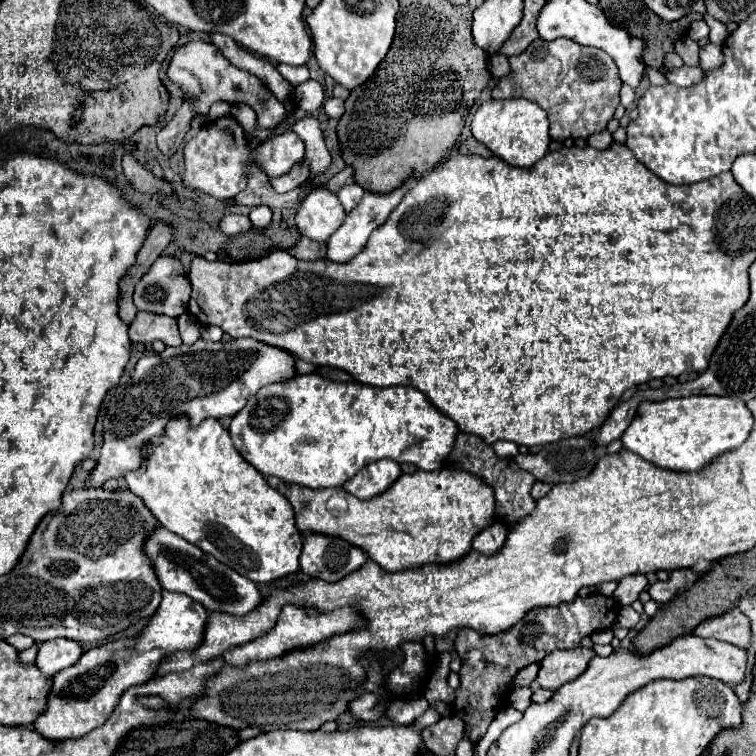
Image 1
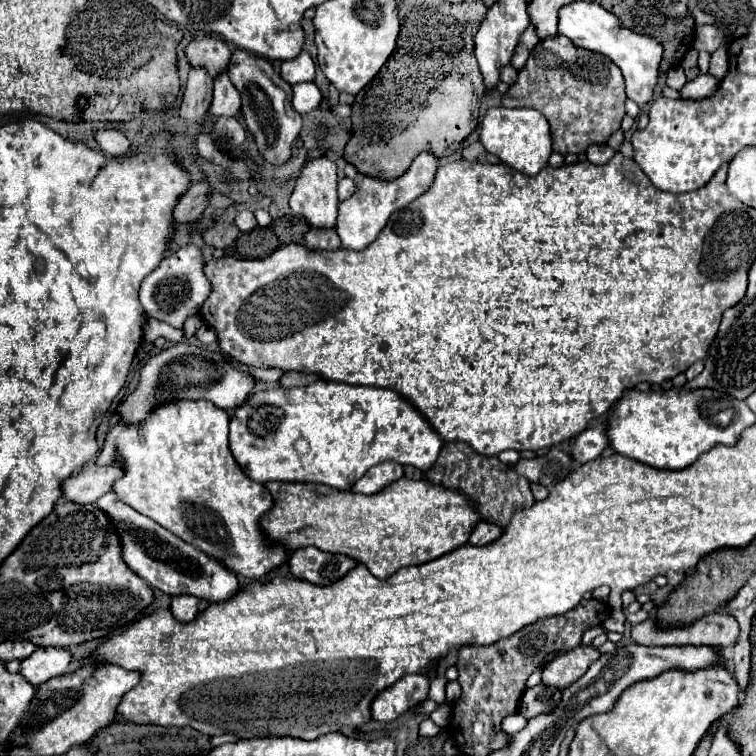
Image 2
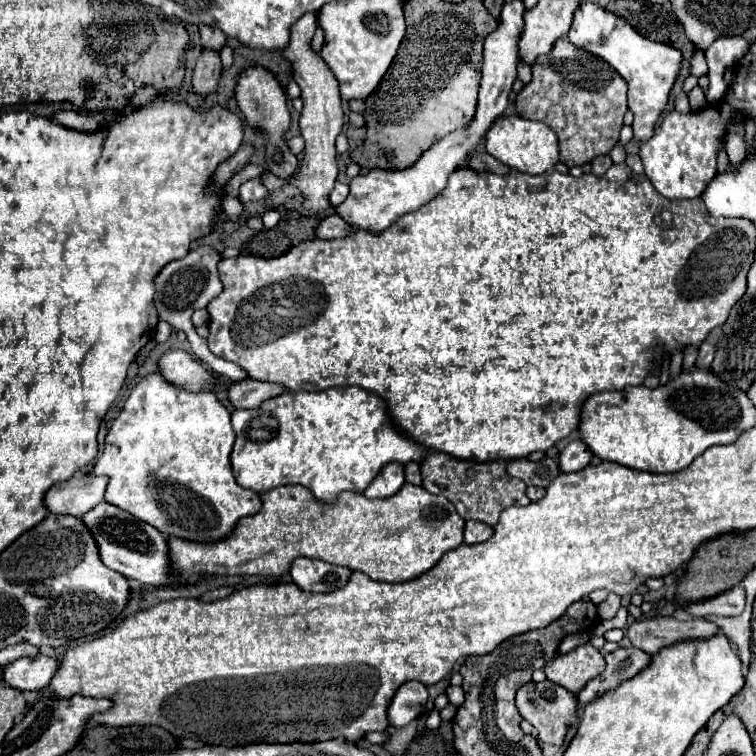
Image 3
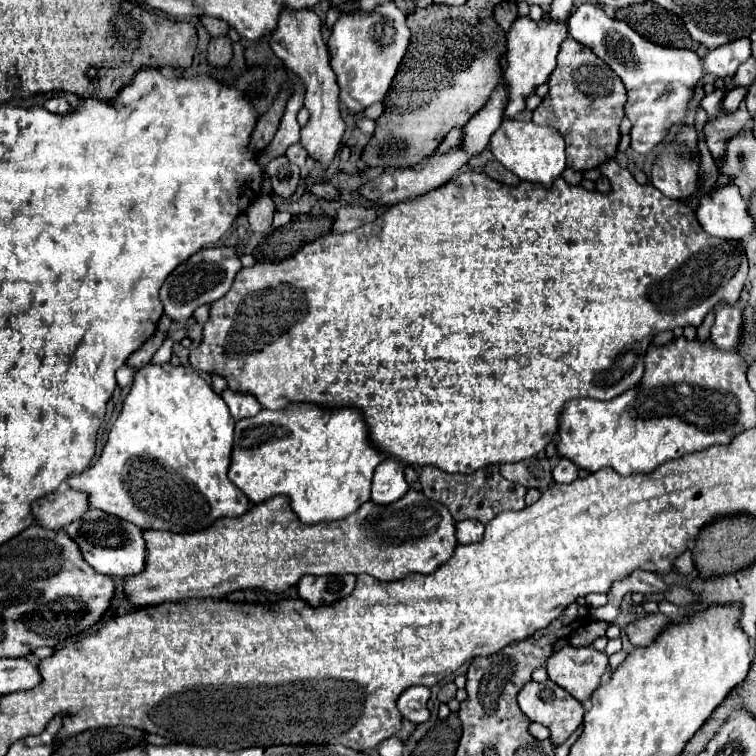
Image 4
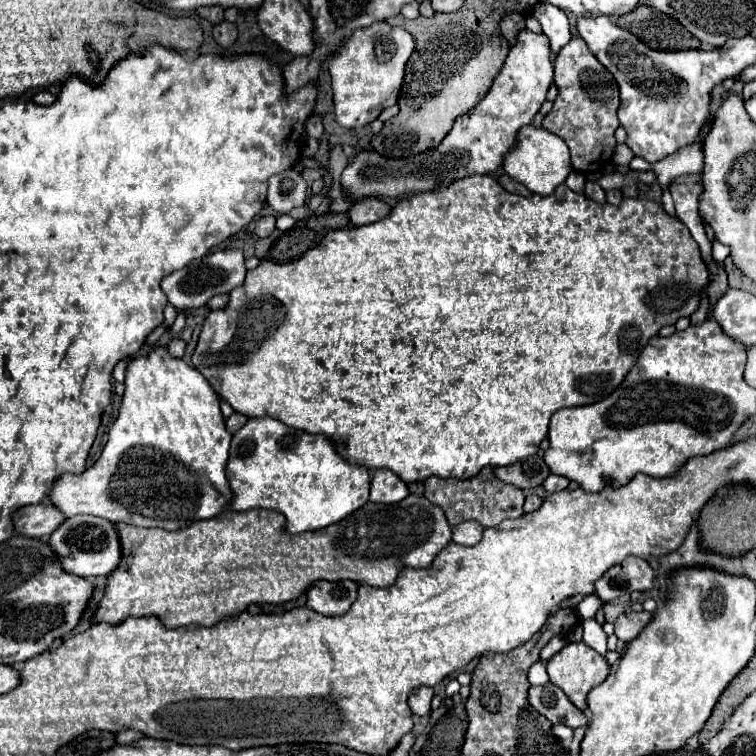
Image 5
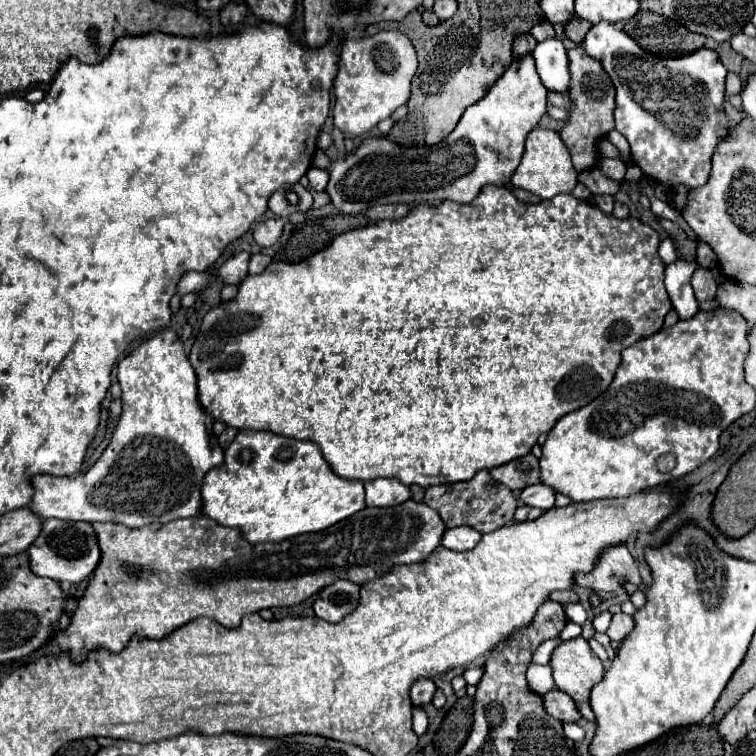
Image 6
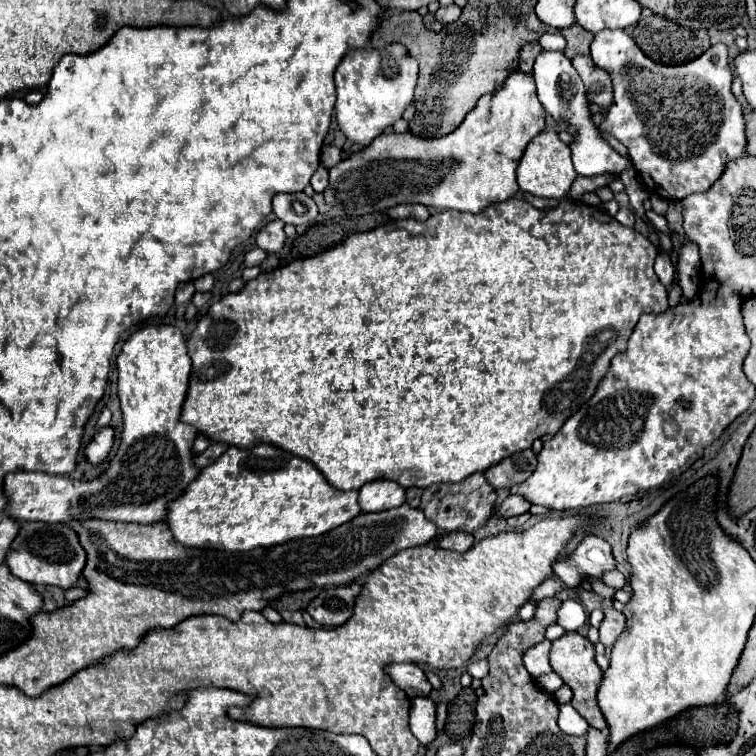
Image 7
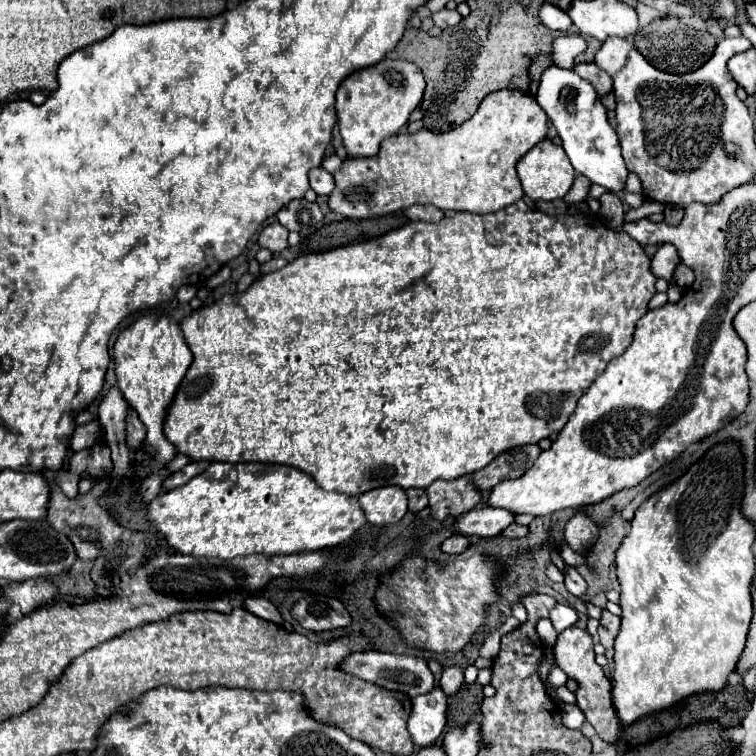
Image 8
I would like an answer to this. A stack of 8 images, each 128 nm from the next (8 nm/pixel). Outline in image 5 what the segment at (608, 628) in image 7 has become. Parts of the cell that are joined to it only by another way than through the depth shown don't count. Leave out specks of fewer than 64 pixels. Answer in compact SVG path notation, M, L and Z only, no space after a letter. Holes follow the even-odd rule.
M626 612L616 620L616 636L622 642L632 642L652 620L652 612Z

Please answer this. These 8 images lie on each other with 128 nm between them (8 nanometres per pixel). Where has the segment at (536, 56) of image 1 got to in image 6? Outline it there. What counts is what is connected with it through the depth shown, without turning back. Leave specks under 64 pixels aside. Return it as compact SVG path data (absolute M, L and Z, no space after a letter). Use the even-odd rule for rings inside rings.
M580 44L568 48L568 68L570 68L570 76L572 76L572 92L568 92L568 96L572 98L572 108L568 110L570 116L558 134L572 154L574 168L578 172L582 172L582 170L588 170L598 164L600 152L596 148L596 142L602 140L610 130L614 130L612 112L616 106L616 102L614 102L616 90L612 86L610 76L604 72L602 64L598 60L590 58Z

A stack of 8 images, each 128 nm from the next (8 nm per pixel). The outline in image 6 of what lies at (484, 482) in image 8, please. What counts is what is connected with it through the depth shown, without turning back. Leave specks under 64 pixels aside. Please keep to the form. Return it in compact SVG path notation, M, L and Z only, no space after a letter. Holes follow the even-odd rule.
M526 454L508 464L492 468L490 474L494 480L506 484L510 490L522 490L528 484L536 484L540 480L540 466L534 454Z

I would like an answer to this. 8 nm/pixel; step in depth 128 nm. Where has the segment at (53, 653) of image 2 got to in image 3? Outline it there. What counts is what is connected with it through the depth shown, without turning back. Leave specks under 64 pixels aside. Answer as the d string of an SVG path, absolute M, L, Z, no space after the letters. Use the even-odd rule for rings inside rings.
M38 654L34 658L18 658L4 666L4 682L22 692L38 692L46 688L56 674L60 662L56 658Z

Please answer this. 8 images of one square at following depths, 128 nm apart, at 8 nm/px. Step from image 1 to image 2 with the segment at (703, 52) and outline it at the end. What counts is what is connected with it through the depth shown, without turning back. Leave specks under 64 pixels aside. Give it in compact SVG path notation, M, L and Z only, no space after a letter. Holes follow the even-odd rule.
M718 48L716 52L712 52L710 56L710 66L708 66L708 72L712 76L716 76L718 80L722 80L728 72L728 54L724 48Z

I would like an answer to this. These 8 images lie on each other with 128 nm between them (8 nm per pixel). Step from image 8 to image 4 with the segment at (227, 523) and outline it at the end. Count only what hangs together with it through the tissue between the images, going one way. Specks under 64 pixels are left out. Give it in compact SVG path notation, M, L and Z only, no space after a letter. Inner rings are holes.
M292 402L286 406L286 410L272 412L262 408L256 416L236 422L228 476L250 498L250 502L260 504L276 494L286 494L292 500L292 510L298 514L298 518L306 524L316 524L322 520L338 520L348 516L360 504L368 502L374 468L384 458L384 452L380 452L368 438L368 424L362 410L354 406L320 408L318 404Z

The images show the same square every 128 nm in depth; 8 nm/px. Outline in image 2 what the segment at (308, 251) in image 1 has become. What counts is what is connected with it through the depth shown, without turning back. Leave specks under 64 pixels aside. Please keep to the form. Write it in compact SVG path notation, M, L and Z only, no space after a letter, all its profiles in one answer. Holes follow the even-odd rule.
M308 230L304 234L304 246L308 250L338 250L340 238L334 230Z

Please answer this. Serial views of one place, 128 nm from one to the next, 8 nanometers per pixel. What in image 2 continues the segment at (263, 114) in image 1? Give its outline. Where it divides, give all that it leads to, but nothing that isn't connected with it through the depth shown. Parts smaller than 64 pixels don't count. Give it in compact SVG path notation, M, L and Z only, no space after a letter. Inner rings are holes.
M204 36L192 40L184 48L184 56L192 68L204 68L210 78L218 78L222 72L228 72L230 50L220 38Z

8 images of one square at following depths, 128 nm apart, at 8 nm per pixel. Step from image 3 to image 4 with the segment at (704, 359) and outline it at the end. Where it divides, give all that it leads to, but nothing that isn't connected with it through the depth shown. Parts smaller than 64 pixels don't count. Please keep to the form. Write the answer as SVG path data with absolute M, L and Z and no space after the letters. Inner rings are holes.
M720 304L716 308L716 320L710 332L710 340L720 350L736 348L742 328L742 304Z

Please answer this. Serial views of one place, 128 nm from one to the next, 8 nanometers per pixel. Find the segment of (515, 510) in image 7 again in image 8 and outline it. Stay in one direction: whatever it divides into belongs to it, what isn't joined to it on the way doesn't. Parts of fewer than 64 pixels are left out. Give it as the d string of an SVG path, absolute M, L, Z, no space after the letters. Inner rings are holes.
M474 508L456 520L456 530L466 536L498 536L508 524L514 522L514 514L506 508Z

